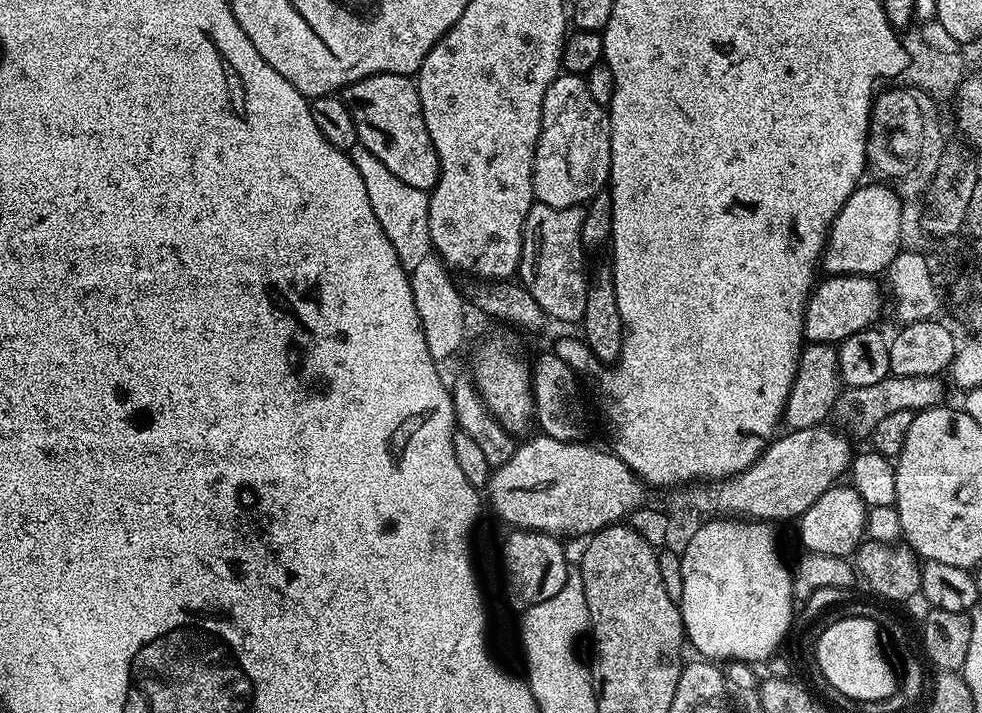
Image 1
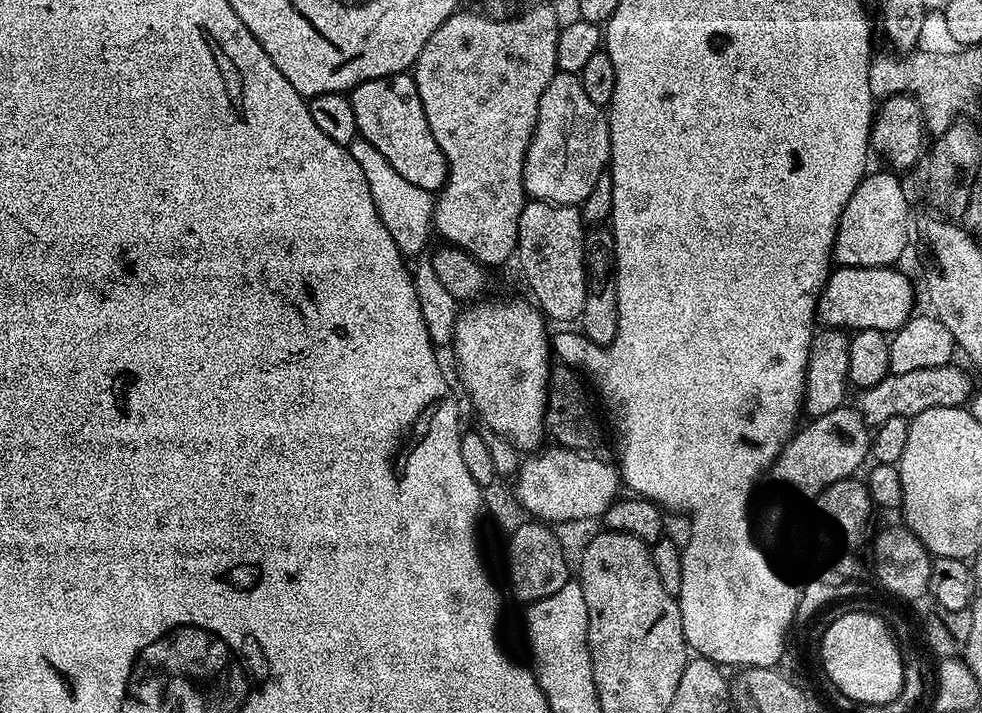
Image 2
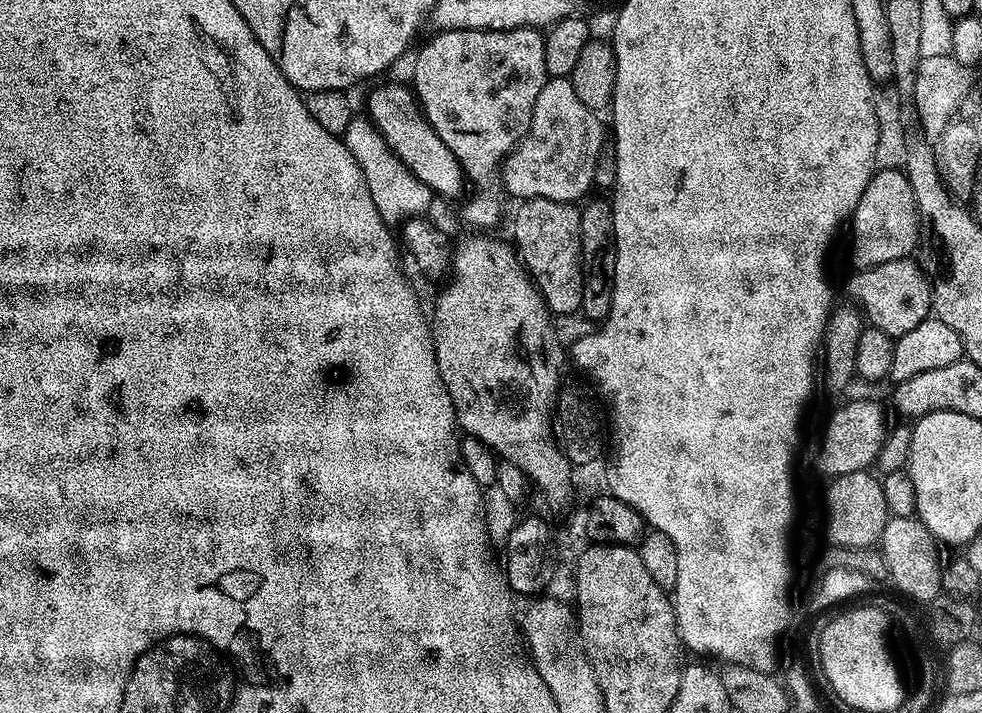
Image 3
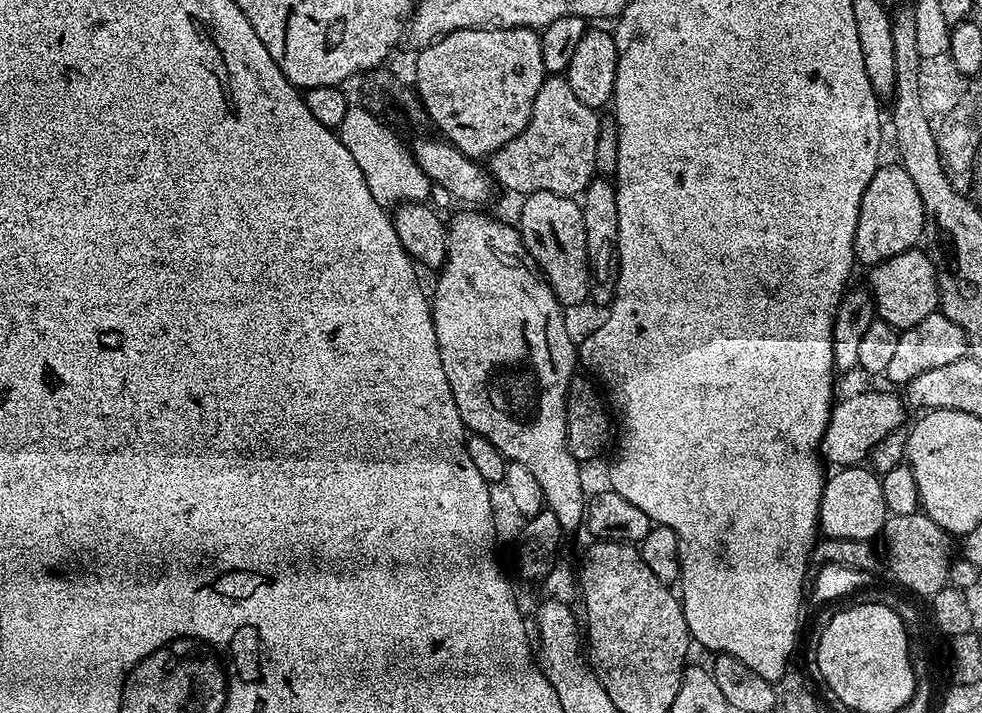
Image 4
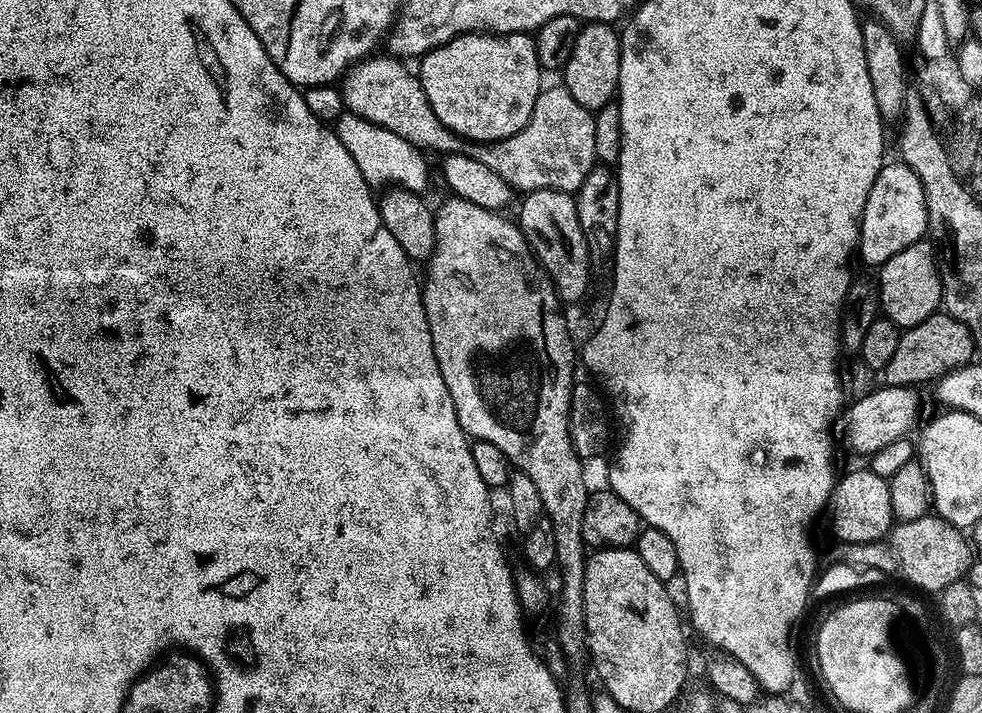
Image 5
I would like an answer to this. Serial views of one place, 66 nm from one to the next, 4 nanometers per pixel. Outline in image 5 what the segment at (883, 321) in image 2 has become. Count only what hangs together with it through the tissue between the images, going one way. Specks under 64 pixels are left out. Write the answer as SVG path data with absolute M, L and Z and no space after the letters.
M927 239L906 246L894 258L879 265L878 287L880 290L880 307L883 315L896 323L897 328L907 330L918 326L926 318L930 318L941 307L940 269L938 256L933 245Z

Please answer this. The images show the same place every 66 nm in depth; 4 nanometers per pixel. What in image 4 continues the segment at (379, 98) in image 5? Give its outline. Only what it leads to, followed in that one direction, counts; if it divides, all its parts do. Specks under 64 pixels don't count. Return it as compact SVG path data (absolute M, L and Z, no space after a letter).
M549 75L538 90L538 98L534 98L530 122L522 134L510 138L487 157L493 181L519 194L549 192L575 197L583 193L596 171L600 121L597 109L578 102L563 75Z

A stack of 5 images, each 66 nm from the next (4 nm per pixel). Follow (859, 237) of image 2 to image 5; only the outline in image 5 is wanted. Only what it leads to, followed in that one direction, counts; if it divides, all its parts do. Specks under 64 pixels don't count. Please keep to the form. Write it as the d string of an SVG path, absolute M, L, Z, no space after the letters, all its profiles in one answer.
M886 162L878 170L878 178L874 178L874 186L870 186L870 194L860 219L858 256L873 266L886 263L894 258L894 254L906 250L906 246L925 239L928 232L926 194L922 190L922 182L918 174L910 170L910 166L903 162L895 163Z

